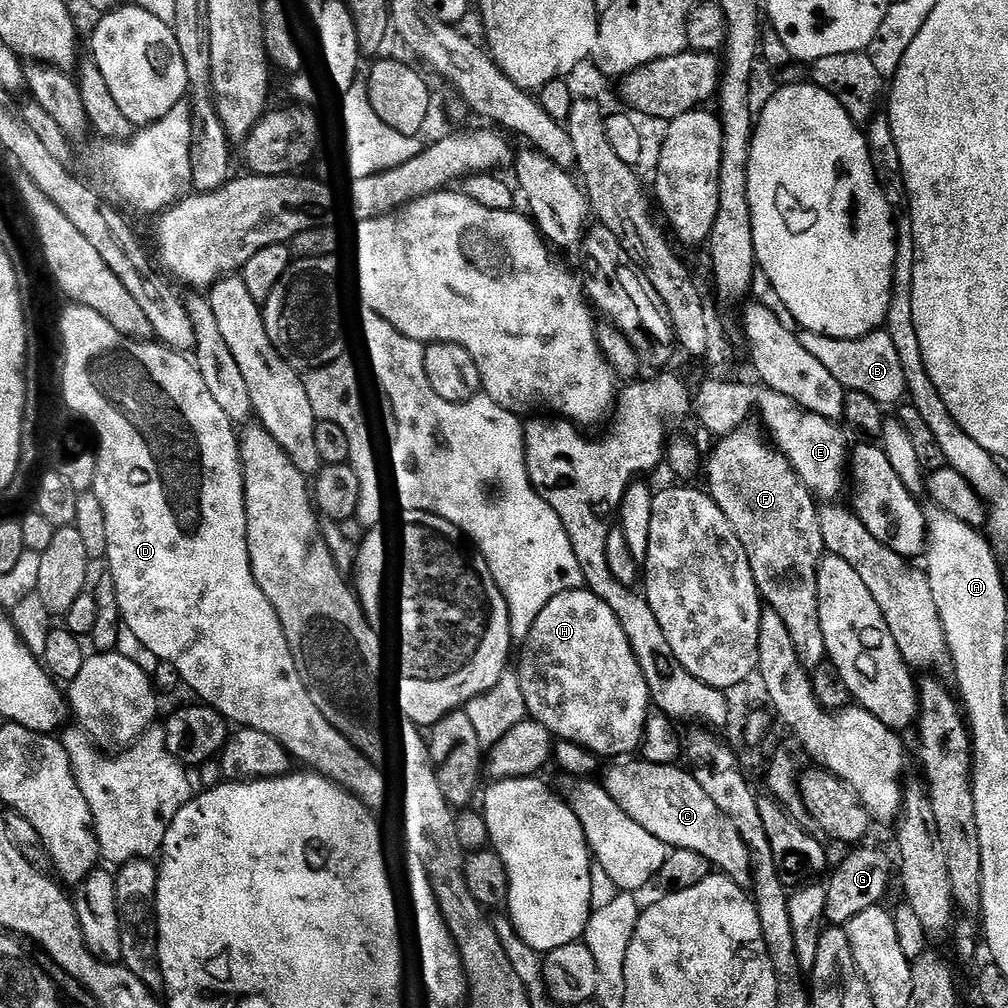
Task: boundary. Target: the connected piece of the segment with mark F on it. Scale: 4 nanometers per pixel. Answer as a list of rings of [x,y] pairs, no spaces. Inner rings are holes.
[[[746,431],[732,432],[715,441],[716,449],[712,457],[706,460],[706,488],[726,518],[730,518],[730,526],[734,526],[750,558],[763,603],[785,622],[801,664],[808,670],[815,670],[825,663],[828,654],[826,638],[822,634],[822,618],[818,614],[818,566],[826,555],[818,500],[779,448],[769,443],[764,436],[765,441],[758,433]]]

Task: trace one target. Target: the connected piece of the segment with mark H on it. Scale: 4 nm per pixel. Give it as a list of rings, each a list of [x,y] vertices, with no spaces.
[[[573,590],[554,597],[530,629],[528,664],[536,668],[536,685],[530,692],[544,711],[542,721],[553,737],[578,743],[596,756],[628,758],[641,751],[650,709],[652,691],[631,638],[614,609],[587,590]]]

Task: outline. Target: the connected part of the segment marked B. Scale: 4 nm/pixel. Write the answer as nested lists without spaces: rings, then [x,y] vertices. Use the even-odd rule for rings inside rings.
[[[877,330],[853,340],[830,338],[826,334],[805,331],[801,331],[799,337],[807,352],[817,362],[822,362],[822,366],[826,366],[826,370],[830,370],[830,374],[834,374],[834,378],[838,378],[840,385],[848,392],[870,394],[870,398],[874,398],[874,402],[881,406],[899,405],[905,399],[908,391],[906,374],[887,330]]]

